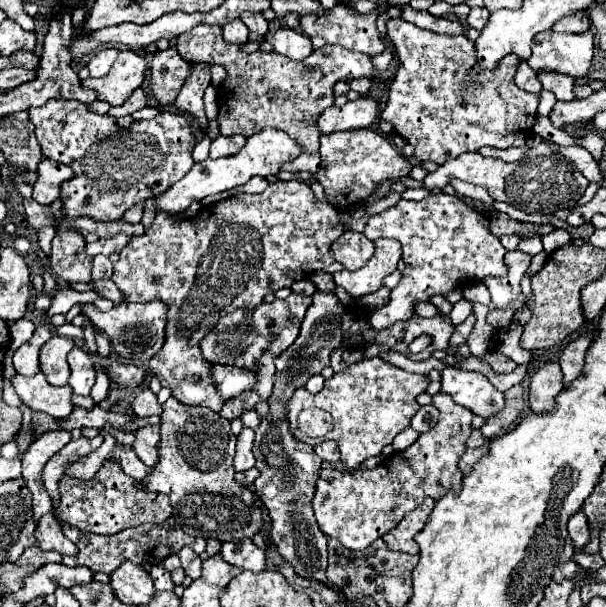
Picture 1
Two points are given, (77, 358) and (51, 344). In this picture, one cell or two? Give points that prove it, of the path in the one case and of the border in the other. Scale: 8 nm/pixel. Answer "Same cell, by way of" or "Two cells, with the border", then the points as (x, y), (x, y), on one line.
Two cells, with the border (67, 384), (71, 373), (67, 362), (67, 356), (68, 353), (70, 353), (70, 351), (72, 351), (72, 349), (75, 347), (75, 344), (77, 342)

